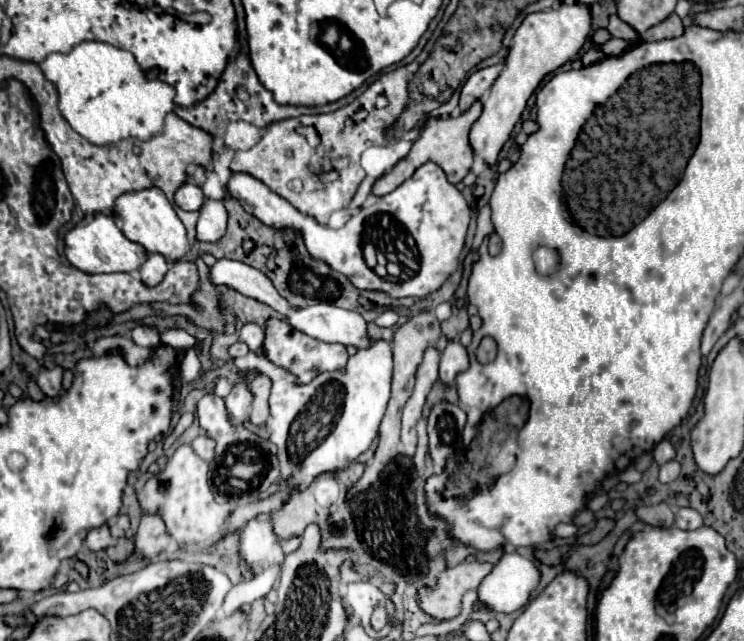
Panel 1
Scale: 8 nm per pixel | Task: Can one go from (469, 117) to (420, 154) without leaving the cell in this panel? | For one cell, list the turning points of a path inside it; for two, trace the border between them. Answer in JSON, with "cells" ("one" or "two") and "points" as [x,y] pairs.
{"cells":"one","points":[[437,143]]}

